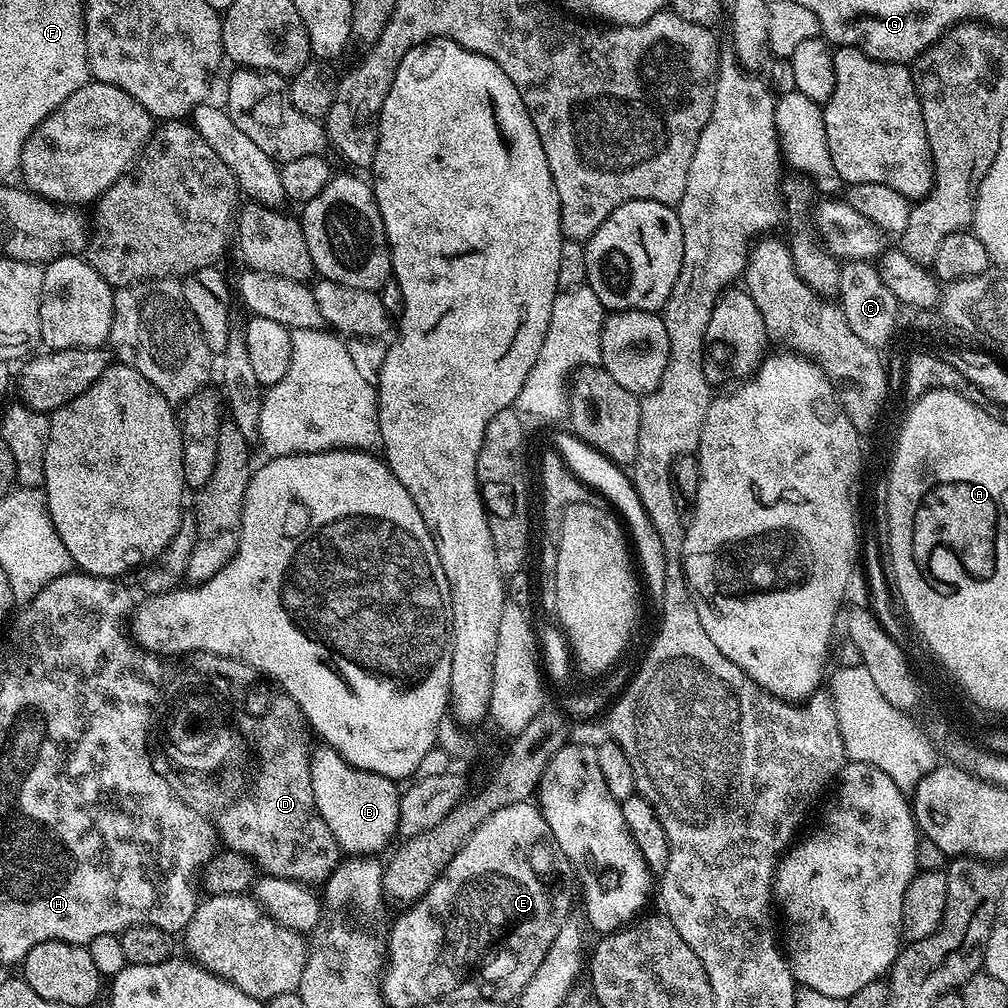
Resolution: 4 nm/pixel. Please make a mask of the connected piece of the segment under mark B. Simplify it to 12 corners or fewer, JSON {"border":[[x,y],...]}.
{"border":[[334,748],[311,754],[316,809],[341,853],[397,835],[401,793]]}

